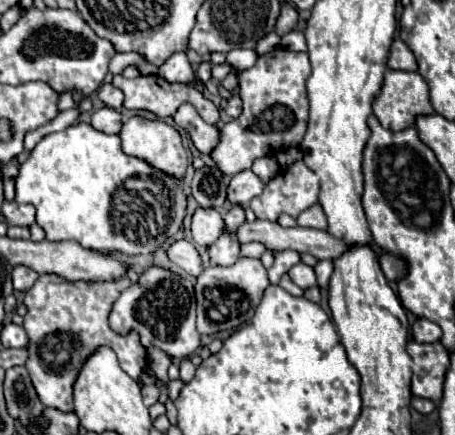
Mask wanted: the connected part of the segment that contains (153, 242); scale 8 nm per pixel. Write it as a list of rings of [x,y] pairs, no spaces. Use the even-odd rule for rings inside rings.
[[[78,123],[60,133],[50,133],[30,151],[16,177],[16,201],[36,207],[36,223],[46,231],[48,241],[72,239],[86,249],[120,251],[124,255],[152,253],[162,247],[182,227],[186,209],[186,195],[178,181],[146,165],[146,161],[126,155],[118,135],[96,131],[90,123]],[[142,179],[146,179],[146,185],[136,185]]]

